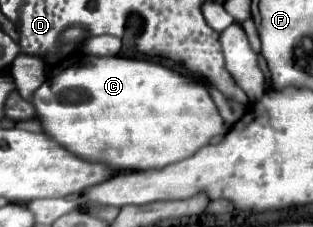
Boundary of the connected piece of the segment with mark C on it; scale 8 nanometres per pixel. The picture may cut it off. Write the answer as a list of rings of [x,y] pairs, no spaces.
[[[89,55],[83,63],[65,69],[51,81],[45,81],[35,91],[31,103],[35,105],[39,121],[49,137],[87,161],[107,163],[119,171],[167,167],[191,157],[213,137],[227,133],[217,105],[209,95],[207,81],[187,77],[167,65],[143,59]]]

